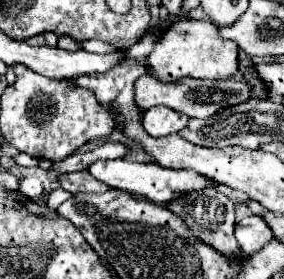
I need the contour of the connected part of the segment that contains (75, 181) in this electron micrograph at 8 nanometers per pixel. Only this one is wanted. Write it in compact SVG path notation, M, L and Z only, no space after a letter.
M86 171L64 175L60 185L70 193L102 193L102 191L112 189L112 187L106 187L106 183L90 177Z

